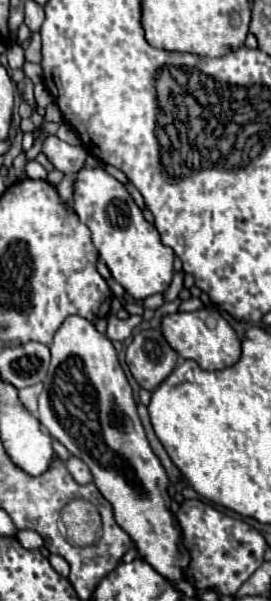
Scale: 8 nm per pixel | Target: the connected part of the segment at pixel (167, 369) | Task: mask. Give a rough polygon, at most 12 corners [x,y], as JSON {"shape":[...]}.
{"shape":[[159,328],[141,330],[127,364],[141,388],[155,390],[179,354]]}

